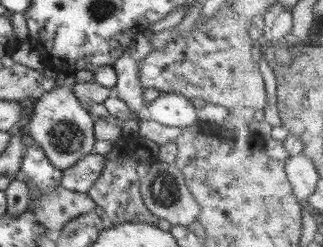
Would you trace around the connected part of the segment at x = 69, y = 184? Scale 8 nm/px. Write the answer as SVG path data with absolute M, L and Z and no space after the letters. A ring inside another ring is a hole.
M93 152L83 156L69 169L62 171L60 186L70 191L87 194L95 179L101 175L104 161L103 155Z

